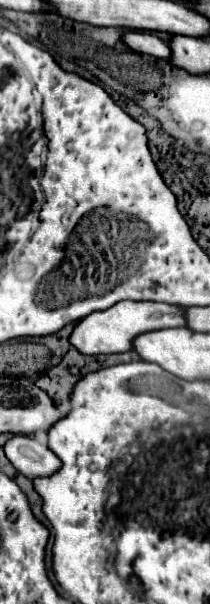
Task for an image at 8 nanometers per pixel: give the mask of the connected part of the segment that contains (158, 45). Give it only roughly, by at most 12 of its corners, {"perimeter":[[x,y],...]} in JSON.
{"perimeter":[[126,32],[124,42],[144,54],[170,60],[166,40],[150,32]]}

